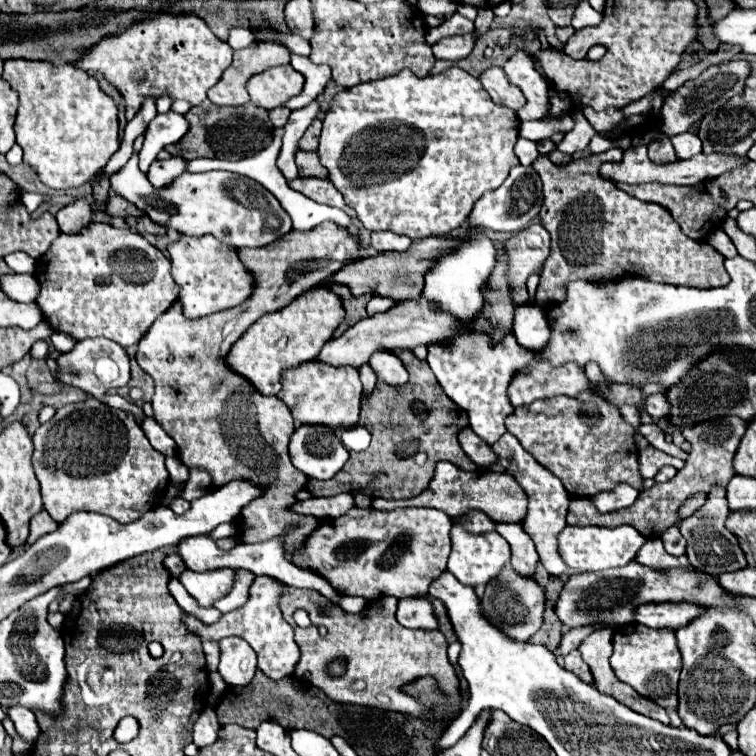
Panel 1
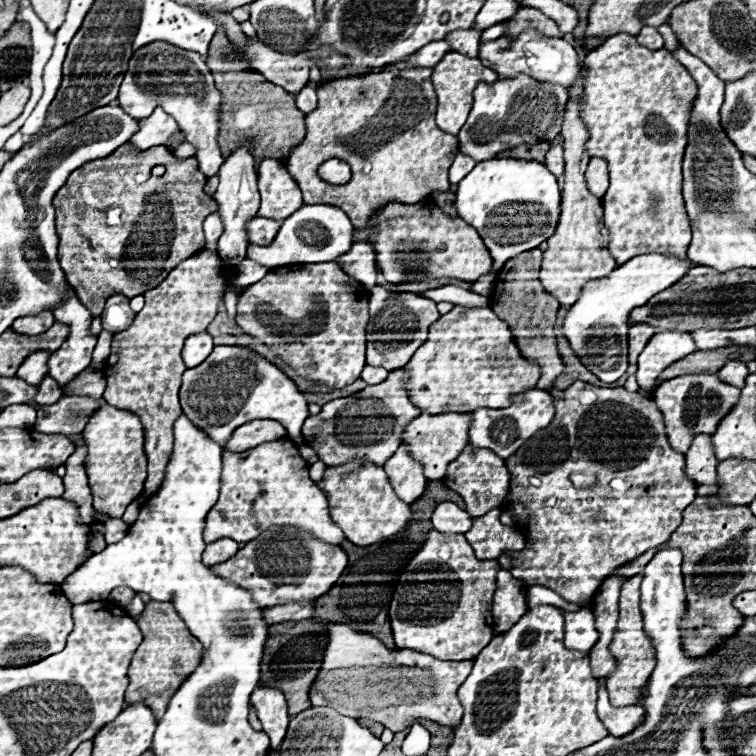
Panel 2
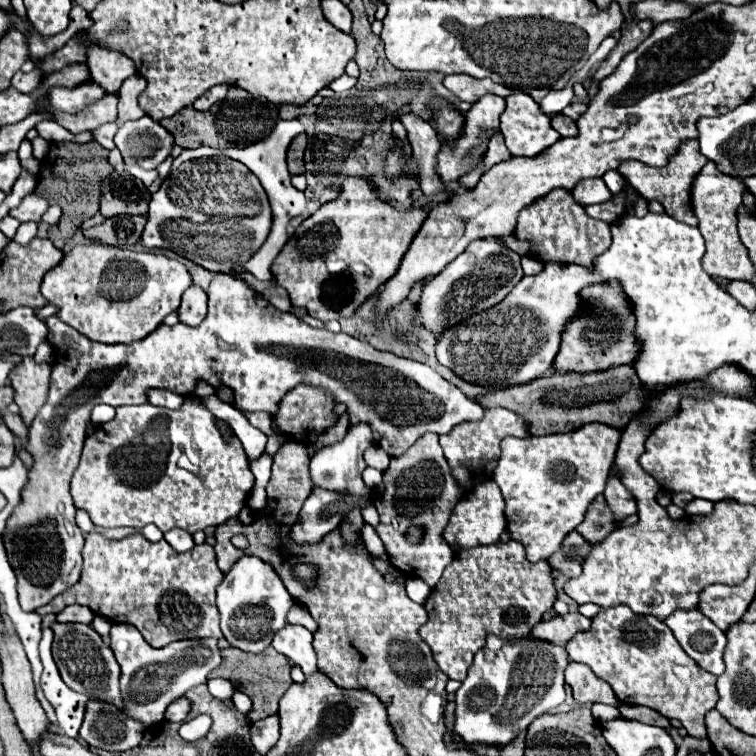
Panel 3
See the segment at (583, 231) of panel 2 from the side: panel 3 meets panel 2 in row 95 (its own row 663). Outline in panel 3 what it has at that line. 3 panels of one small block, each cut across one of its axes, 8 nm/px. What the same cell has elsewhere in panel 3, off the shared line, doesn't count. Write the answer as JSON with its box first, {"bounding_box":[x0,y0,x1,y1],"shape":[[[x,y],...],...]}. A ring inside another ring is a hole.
{"bounding_box":[566,662,618,706],"shape":[[[570,662],[566,666],[566,682],[570,684],[574,700],[578,704],[594,704],[594,702],[612,706],[618,704],[614,690],[604,680],[600,680],[586,664]]]}

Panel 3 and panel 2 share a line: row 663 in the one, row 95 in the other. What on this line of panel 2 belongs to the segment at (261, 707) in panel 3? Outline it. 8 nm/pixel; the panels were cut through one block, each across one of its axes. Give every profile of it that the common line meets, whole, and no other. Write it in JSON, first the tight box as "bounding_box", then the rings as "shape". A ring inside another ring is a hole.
{"bounding_box":[206,28,306,168],"shape":[[[222,28],[216,30],[216,36],[210,42],[208,50],[208,60],[206,64],[210,66],[216,88],[222,94],[222,106],[220,106],[220,134],[218,134],[218,144],[224,156],[234,152],[242,140],[252,140],[256,148],[254,160],[256,168],[264,158],[276,158],[280,162],[286,162],[290,148],[302,142],[306,134],[306,124],[304,124],[304,114],[296,108],[294,96],[288,94],[284,88],[272,86],[264,76],[252,72],[246,64],[242,62],[224,62],[224,50],[228,46],[228,36]],[[266,90],[266,92],[262,92]],[[278,90],[278,94],[276,94]]]}

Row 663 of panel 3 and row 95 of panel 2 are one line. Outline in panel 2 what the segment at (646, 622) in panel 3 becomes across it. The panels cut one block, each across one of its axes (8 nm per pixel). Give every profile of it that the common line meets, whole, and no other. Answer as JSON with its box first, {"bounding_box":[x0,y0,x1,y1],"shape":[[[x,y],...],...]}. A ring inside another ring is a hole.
{"bounding_box":[578,32,696,264],"shape":[[[618,32],[602,46],[592,50],[586,60],[586,76],[582,96],[578,100],[580,118],[588,128],[586,152],[590,158],[604,158],[610,166],[610,188],[602,198],[604,226],[608,228],[608,252],[616,264],[628,262],[632,256],[658,252],[684,258],[692,240],[690,220],[682,200],[682,154],[686,148],[686,130],[696,84],[692,76],[678,64],[666,48],[648,50],[636,42],[632,34]]]}

